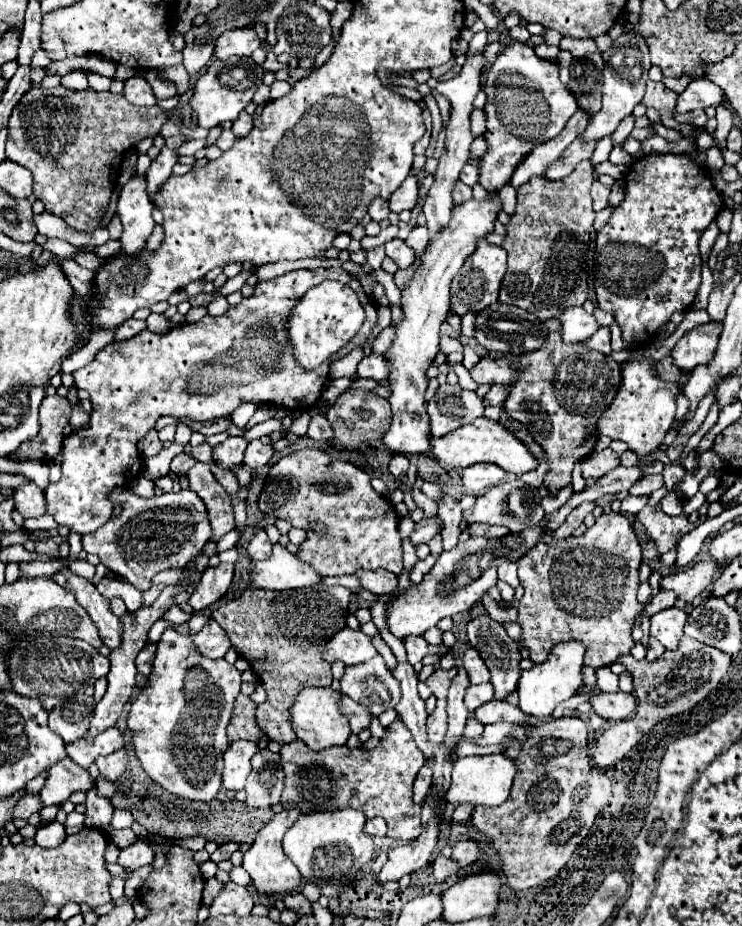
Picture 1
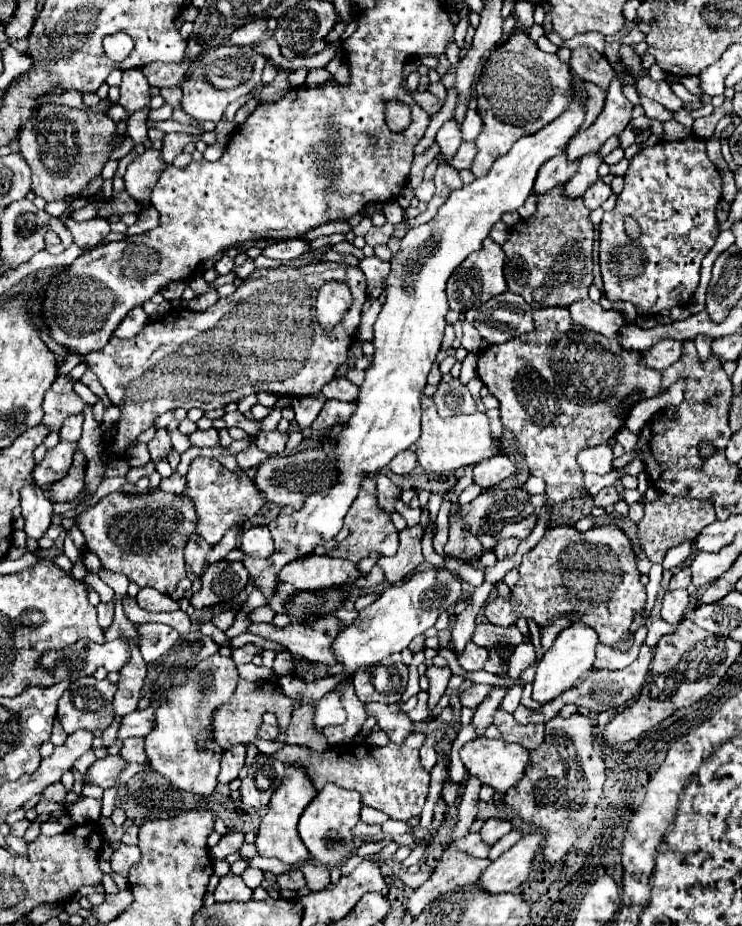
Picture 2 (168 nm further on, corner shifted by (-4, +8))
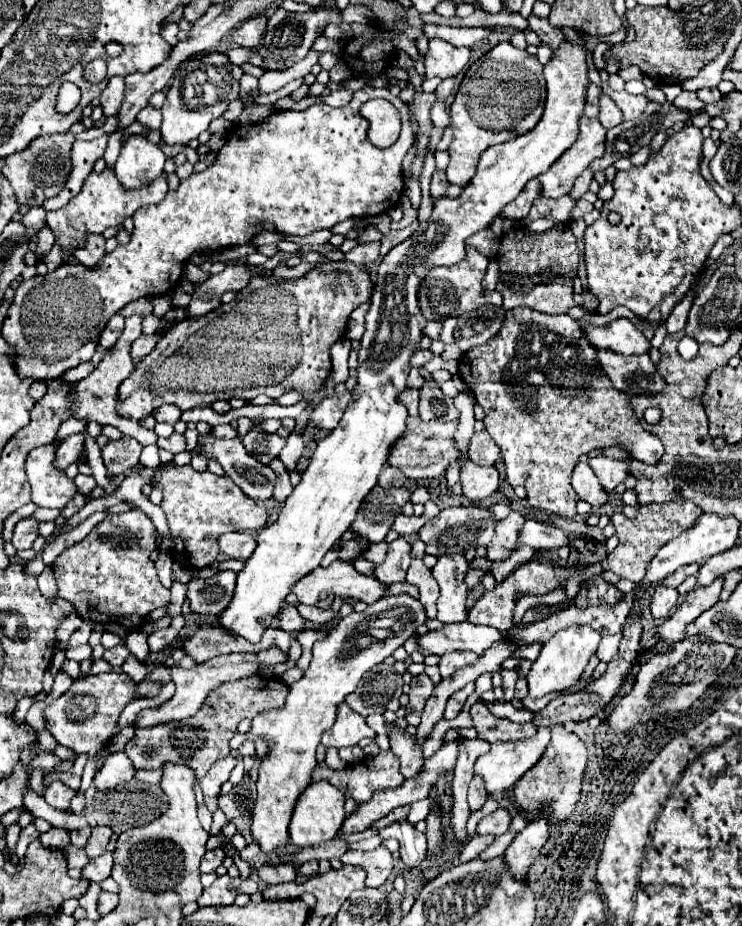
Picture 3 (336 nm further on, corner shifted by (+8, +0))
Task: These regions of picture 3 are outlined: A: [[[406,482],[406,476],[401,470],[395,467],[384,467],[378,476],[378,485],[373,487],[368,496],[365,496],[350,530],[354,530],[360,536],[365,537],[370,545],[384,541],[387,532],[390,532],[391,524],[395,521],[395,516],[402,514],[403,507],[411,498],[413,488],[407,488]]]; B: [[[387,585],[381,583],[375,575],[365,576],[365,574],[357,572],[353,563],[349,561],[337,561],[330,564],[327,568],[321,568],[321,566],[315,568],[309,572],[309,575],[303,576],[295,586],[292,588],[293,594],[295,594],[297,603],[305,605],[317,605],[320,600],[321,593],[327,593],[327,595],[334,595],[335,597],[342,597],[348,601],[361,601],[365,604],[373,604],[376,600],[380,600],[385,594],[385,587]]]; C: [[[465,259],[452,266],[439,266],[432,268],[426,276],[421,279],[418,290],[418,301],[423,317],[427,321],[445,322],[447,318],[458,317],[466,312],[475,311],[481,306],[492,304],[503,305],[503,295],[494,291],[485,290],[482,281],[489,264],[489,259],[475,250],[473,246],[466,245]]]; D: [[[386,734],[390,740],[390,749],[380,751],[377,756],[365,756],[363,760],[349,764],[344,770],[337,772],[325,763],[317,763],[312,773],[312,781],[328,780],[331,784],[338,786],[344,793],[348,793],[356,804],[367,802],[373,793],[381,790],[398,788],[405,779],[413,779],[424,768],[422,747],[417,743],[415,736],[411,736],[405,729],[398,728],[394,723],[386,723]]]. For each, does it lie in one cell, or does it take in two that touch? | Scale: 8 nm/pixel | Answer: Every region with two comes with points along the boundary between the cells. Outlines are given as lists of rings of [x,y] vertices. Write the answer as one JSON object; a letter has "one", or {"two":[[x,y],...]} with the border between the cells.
{"A":{"two":[[378,485],[384,488],[405,485]]},"B":"one","C":"one","D":{"two":[[390,748],[398,759],[400,773],[405,778]]}}

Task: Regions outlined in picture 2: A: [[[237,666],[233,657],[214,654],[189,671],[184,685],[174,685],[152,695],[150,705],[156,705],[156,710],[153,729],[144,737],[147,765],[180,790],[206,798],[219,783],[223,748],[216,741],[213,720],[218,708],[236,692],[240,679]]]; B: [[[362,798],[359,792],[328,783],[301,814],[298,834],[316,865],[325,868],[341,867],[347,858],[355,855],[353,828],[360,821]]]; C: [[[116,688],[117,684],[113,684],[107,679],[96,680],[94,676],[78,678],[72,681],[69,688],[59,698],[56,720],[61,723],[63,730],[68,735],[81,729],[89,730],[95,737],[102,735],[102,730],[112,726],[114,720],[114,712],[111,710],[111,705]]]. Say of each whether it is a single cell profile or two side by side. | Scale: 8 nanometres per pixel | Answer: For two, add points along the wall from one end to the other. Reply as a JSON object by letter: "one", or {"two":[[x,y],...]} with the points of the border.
{"A":"one","B":"one","C":"one"}

